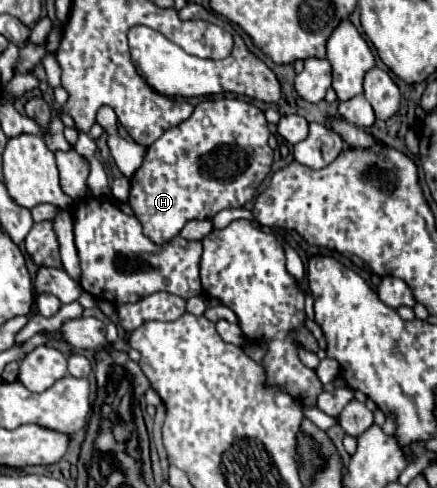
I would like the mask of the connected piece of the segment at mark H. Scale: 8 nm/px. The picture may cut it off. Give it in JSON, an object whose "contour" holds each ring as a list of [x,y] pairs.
{"contour":[[[214,97],[196,105],[190,119],[164,131],[164,135],[146,151],[144,163],[130,179],[130,207],[140,221],[144,235],[156,243],[164,245],[174,239],[182,227],[192,219],[212,219],[222,209],[238,209],[250,203],[256,195],[258,185],[270,173],[274,151],[268,145],[270,129],[264,113],[236,97]]]}

